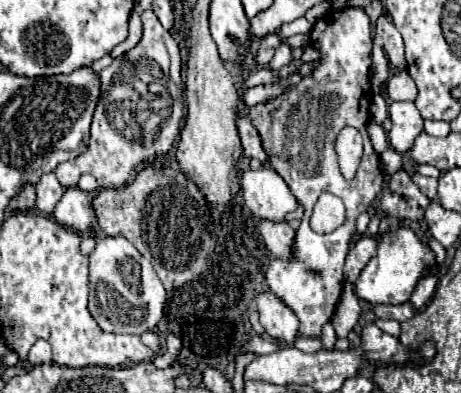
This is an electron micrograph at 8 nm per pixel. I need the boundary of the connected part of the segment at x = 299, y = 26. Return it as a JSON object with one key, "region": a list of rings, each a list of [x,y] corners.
{"region":[[[298,18],[298,20],[294,20],[294,22],[284,24],[284,26],[280,28],[280,34],[282,34],[284,38],[288,38],[288,36],[292,36],[292,34],[308,34],[310,30],[312,30],[312,24],[310,24],[306,18]]]}

